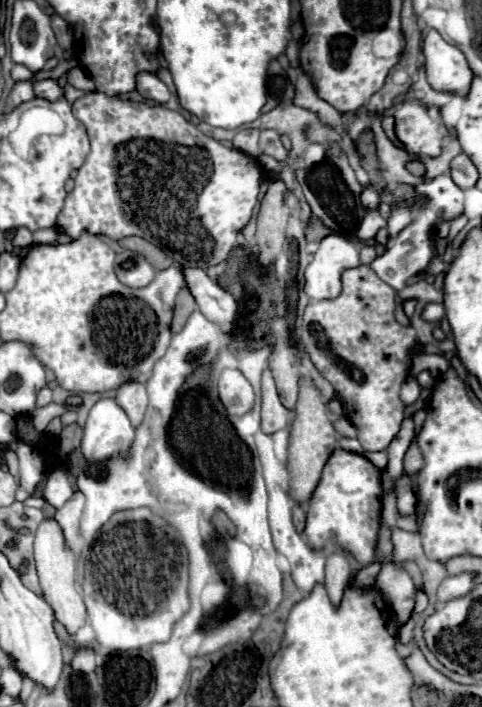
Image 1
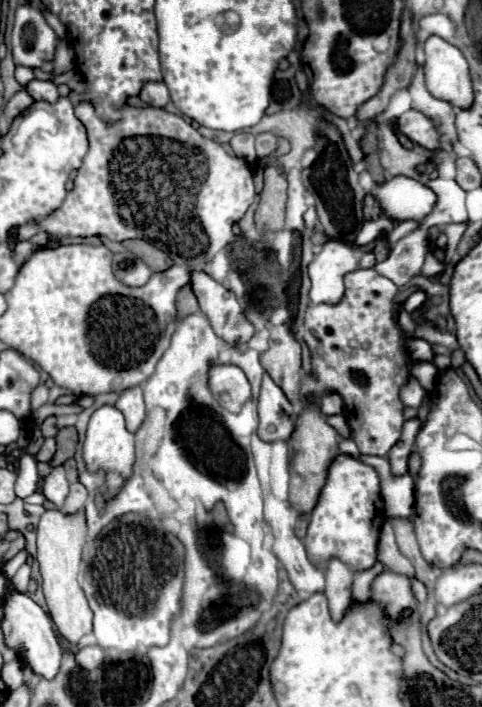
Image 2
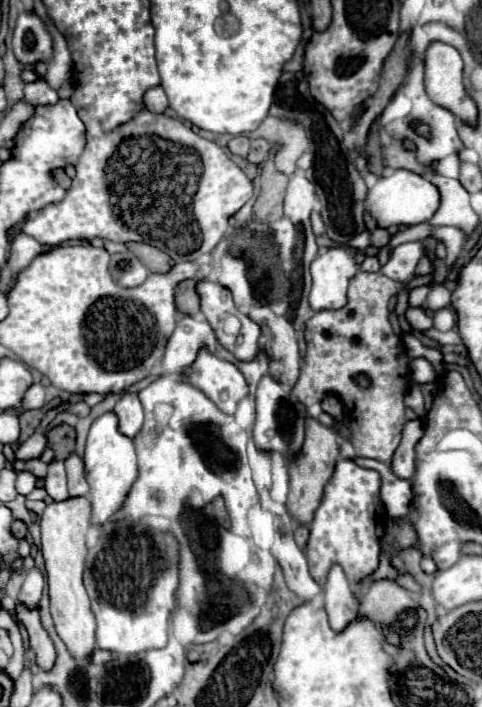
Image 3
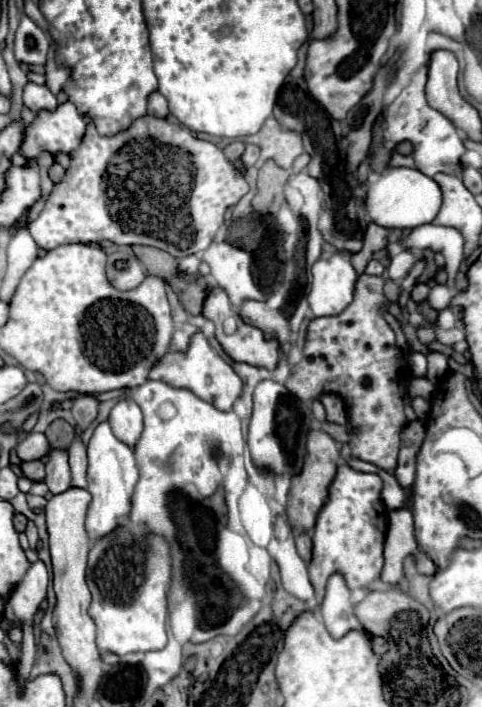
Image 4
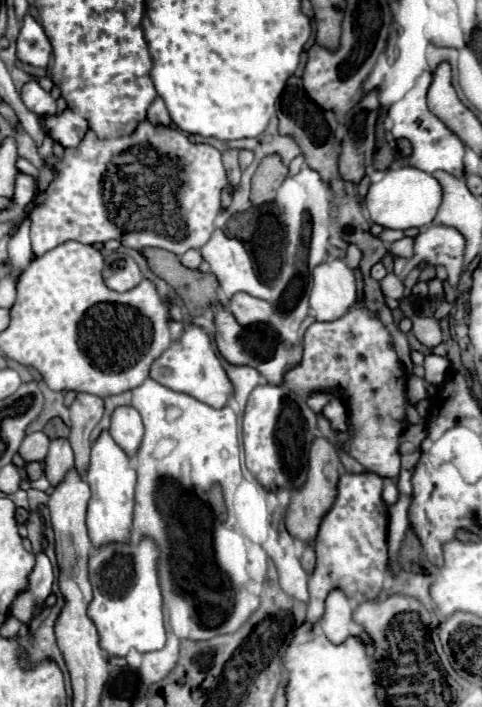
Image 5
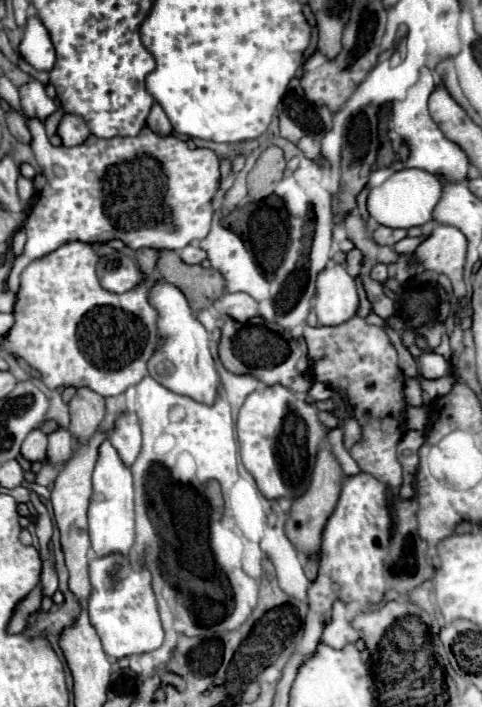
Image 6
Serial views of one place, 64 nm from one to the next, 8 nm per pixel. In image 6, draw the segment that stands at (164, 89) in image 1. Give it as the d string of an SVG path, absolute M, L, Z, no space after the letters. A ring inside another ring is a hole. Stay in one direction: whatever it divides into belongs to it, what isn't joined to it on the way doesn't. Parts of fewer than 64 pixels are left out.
M156 102L148 114L148 122L146 122L154 132L160 132L160 134L168 134L172 132L172 124L166 116L166 112L162 110L162 106Z

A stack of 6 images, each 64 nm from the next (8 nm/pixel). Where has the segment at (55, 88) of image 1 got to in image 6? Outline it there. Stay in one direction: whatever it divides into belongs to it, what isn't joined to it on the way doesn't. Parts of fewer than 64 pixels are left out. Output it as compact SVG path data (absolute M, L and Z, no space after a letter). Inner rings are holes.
M32 80L24 86L20 86L20 100L22 100L24 114L36 116L40 120L46 120L56 110L54 100L44 92L42 82L38 82L38 80Z

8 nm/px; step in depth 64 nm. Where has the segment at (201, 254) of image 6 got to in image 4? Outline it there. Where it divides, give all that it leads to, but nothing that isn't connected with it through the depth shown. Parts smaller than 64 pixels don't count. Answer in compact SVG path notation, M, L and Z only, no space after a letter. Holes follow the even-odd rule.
M186 256L186 258L180 260L180 264L178 264L178 272L196 274L196 272L198 272L198 266L200 266L200 260L198 260L196 256Z

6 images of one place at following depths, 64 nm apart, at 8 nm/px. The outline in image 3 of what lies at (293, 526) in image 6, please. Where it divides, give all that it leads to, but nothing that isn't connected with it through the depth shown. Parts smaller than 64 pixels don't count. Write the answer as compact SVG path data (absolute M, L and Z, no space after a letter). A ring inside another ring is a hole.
M306 418L306 438L304 438L304 444L300 448L300 452L296 456L290 456L290 494L288 494L288 510L290 514L306 524L312 520L314 516L314 510L318 508L320 500L322 500L322 492L324 492L324 486L326 482L330 480L332 476L332 468L338 460L338 434L320 424L316 418Z

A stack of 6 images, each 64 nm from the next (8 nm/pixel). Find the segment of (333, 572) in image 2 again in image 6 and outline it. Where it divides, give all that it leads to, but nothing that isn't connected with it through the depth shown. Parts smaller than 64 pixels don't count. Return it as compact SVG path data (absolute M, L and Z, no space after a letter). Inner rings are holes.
M336 600L332 604L332 618L324 626L322 640L332 648L344 648L346 644L356 642L358 638L360 638L360 632L346 618L346 604L342 600Z

